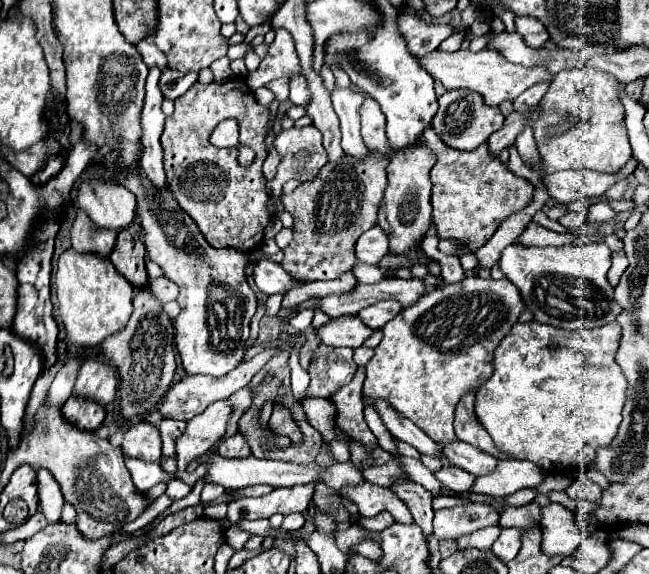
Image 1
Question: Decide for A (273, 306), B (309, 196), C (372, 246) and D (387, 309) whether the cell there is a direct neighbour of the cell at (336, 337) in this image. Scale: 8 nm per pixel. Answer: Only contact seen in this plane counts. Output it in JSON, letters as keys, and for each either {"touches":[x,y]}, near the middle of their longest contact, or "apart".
{"A":"apart","B":"apart","C":"apart","D":{"touches":[364,323]}}

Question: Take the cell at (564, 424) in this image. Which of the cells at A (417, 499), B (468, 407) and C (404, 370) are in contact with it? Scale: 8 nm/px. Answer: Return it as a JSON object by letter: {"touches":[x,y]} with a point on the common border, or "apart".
{"A":"apart","B":{"touches":[488,432]},"C":{"touches":[493,356]}}

